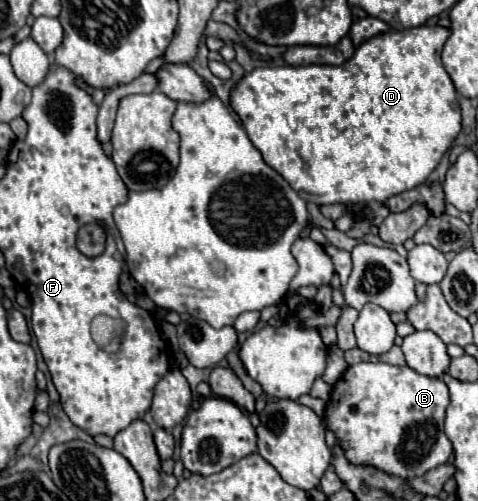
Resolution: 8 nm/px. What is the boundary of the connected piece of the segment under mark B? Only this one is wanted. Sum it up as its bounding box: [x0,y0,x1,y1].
[324,362,452,480]

